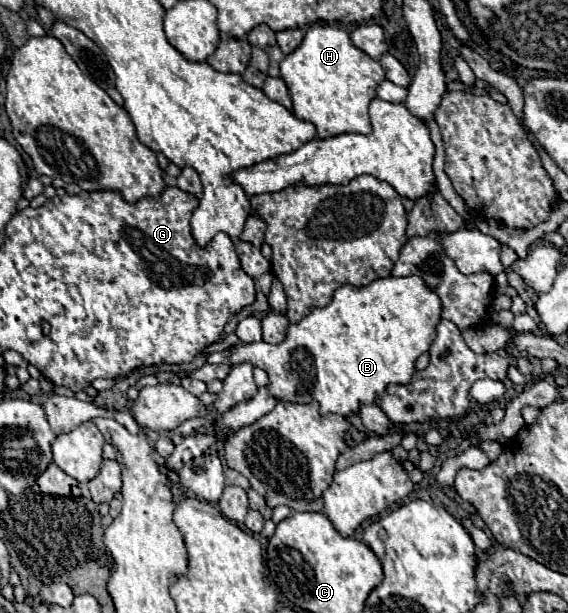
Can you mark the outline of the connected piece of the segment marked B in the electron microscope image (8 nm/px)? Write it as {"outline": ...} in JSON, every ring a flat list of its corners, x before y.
{"outline":[[384,277,374,279,364,287,342,285,334,291,332,301,326,307,314,309,298,323,290,324,288,335,282,343,272,345,266,341,238,343,232,361,250,359,256,367,262,367,270,377,270,391,280,401,310,403,318,401,322,415,356,413,362,403,374,403,390,383,408,383,414,373,414,361,428,351,436,337,436,325,440,323,440,297,418,277]]}

